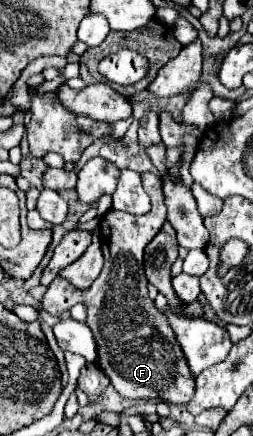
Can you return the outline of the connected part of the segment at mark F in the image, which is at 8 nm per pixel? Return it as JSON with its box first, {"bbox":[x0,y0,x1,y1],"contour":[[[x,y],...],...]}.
{"bbox":[40,173,194,403],"contour":[[[142,173],[142,187],[150,195],[152,209],[146,215],[128,215],[124,211],[106,211],[104,217],[100,219],[100,233],[102,233],[102,251],[104,251],[104,269],[100,277],[88,287],[88,289],[76,289],[72,283],[68,283],[62,277],[56,277],[50,285],[48,291],[44,293],[40,307],[52,315],[52,311],[68,311],[68,301],[76,301],[86,305],[86,323],[92,327],[96,343],[98,343],[98,353],[100,353],[100,369],[110,377],[110,383],[114,389],[128,399],[162,399],[168,403],[188,403],[194,391],[194,377],[190,375],[190,369],[186,365],[184,353],[166,321],[162,311],[154,307],[154,301],[148,297],[148,281],[144,277],[144,267],[142,267],[142,255],[144,247],[148,241],[154,239],[154,235],[160,231],[162,223],[166,221],[166,211],[164,211],[164,195],[160,195],[160,179],[154,173]]]}

